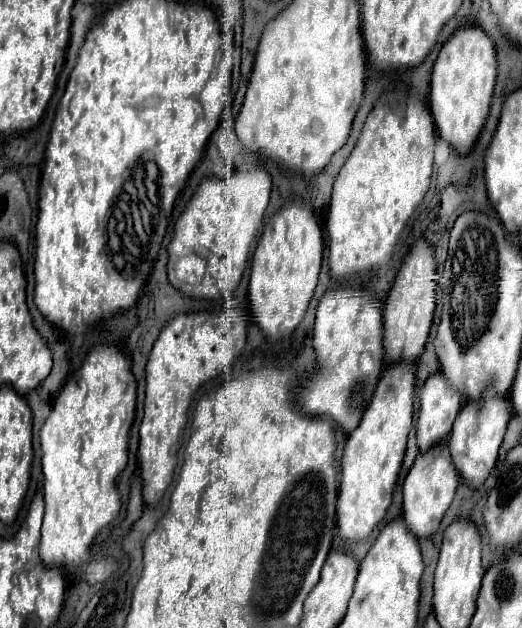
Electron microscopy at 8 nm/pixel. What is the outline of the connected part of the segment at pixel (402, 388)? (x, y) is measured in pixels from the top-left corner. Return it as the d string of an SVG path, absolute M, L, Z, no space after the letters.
M394 363L390 365L374 391L374 397L364 411L358 427L350 433L344 455L342 455L342 473L340 473L340 491L336 505L336 523L338 533L346 541L366 539L372 529L382 521L386 509L392 501L392 491L398 481L400 465L406 451L406 439L412 427L412 407L414 407L414 381L416 367L414 363Z

